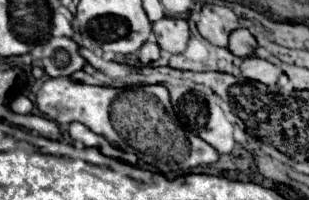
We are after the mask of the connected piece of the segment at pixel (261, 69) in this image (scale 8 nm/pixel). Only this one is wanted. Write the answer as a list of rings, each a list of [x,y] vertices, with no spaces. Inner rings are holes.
[[[246,57],[242,63],[242,75],[250,81],[260,81],[268,87],[274,87],[282,71],[270,61],[264,61],[260,57]]]

